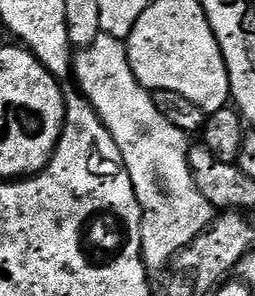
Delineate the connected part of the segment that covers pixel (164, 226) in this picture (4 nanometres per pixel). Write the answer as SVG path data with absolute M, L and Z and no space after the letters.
M101 35L89 48L81 48L74 56L75 87L86 97L110 132L110 138L122 154L122 162L134 182L134 194L140 207L140 255L149 273L167 269L172 259L187 248L194 238L208 230L214 219L214 209L194 186L190 174L189 133L166 122L158 110L153 93L143 88L130 70L127 43L113 36Z

